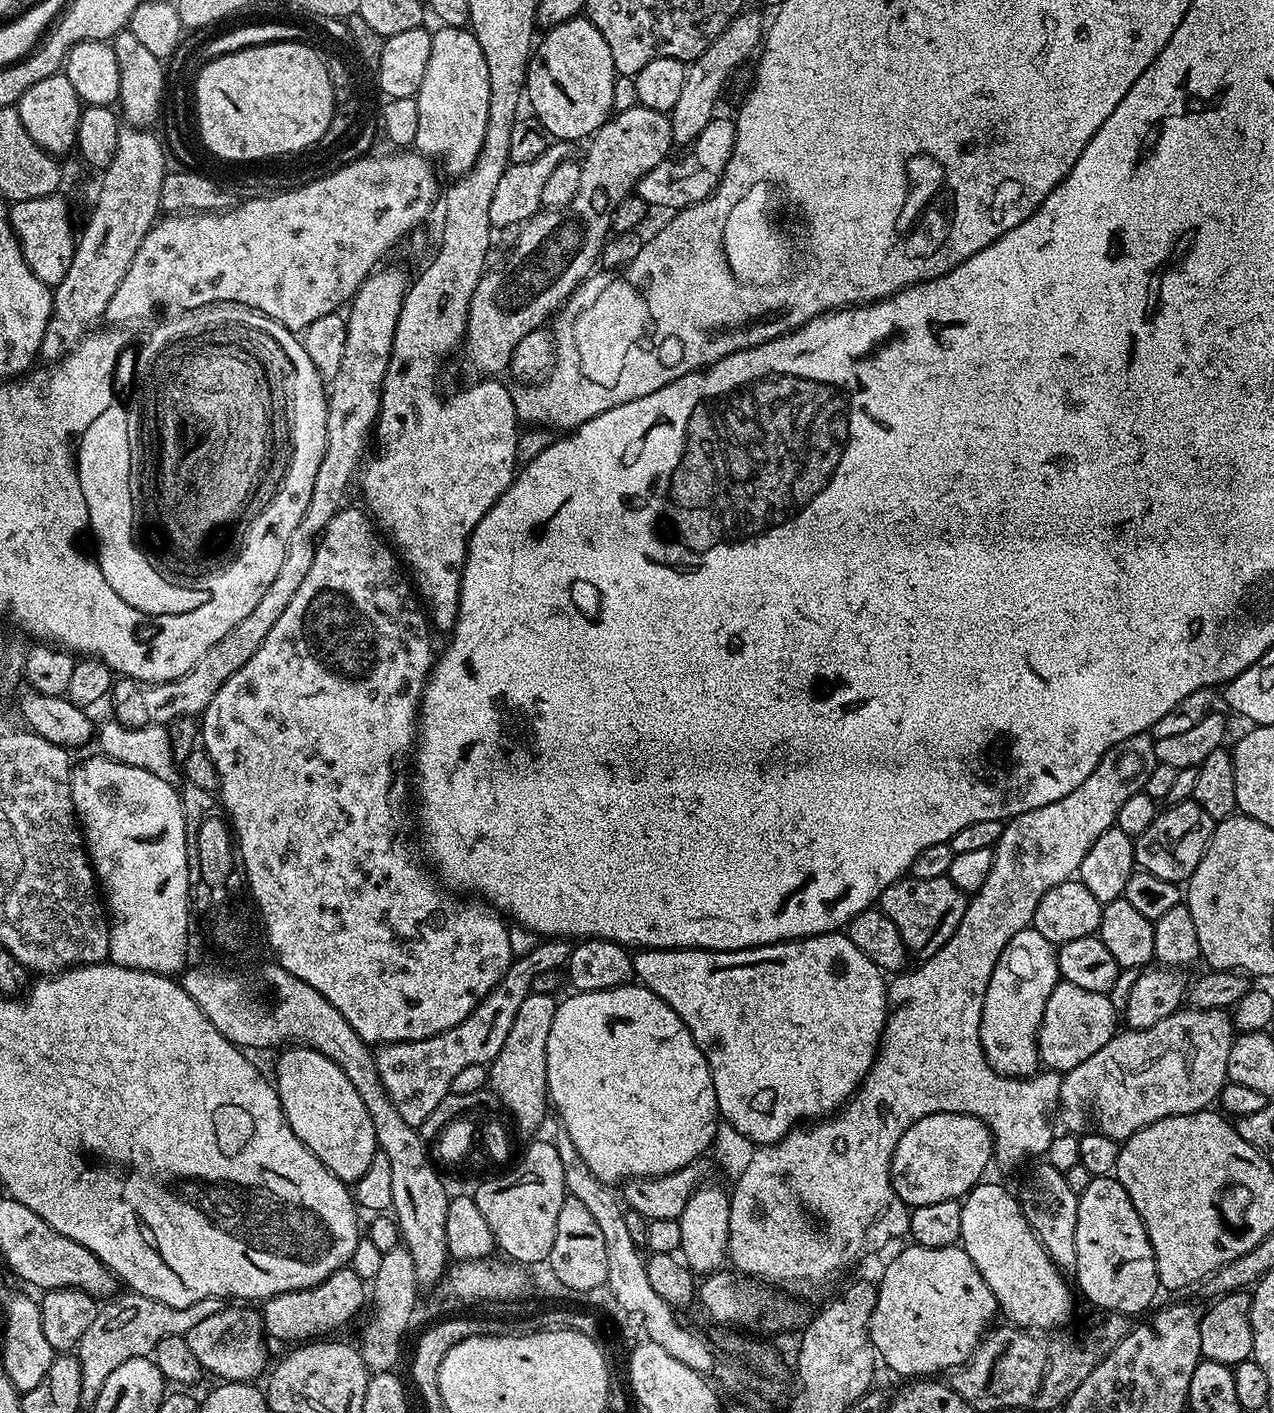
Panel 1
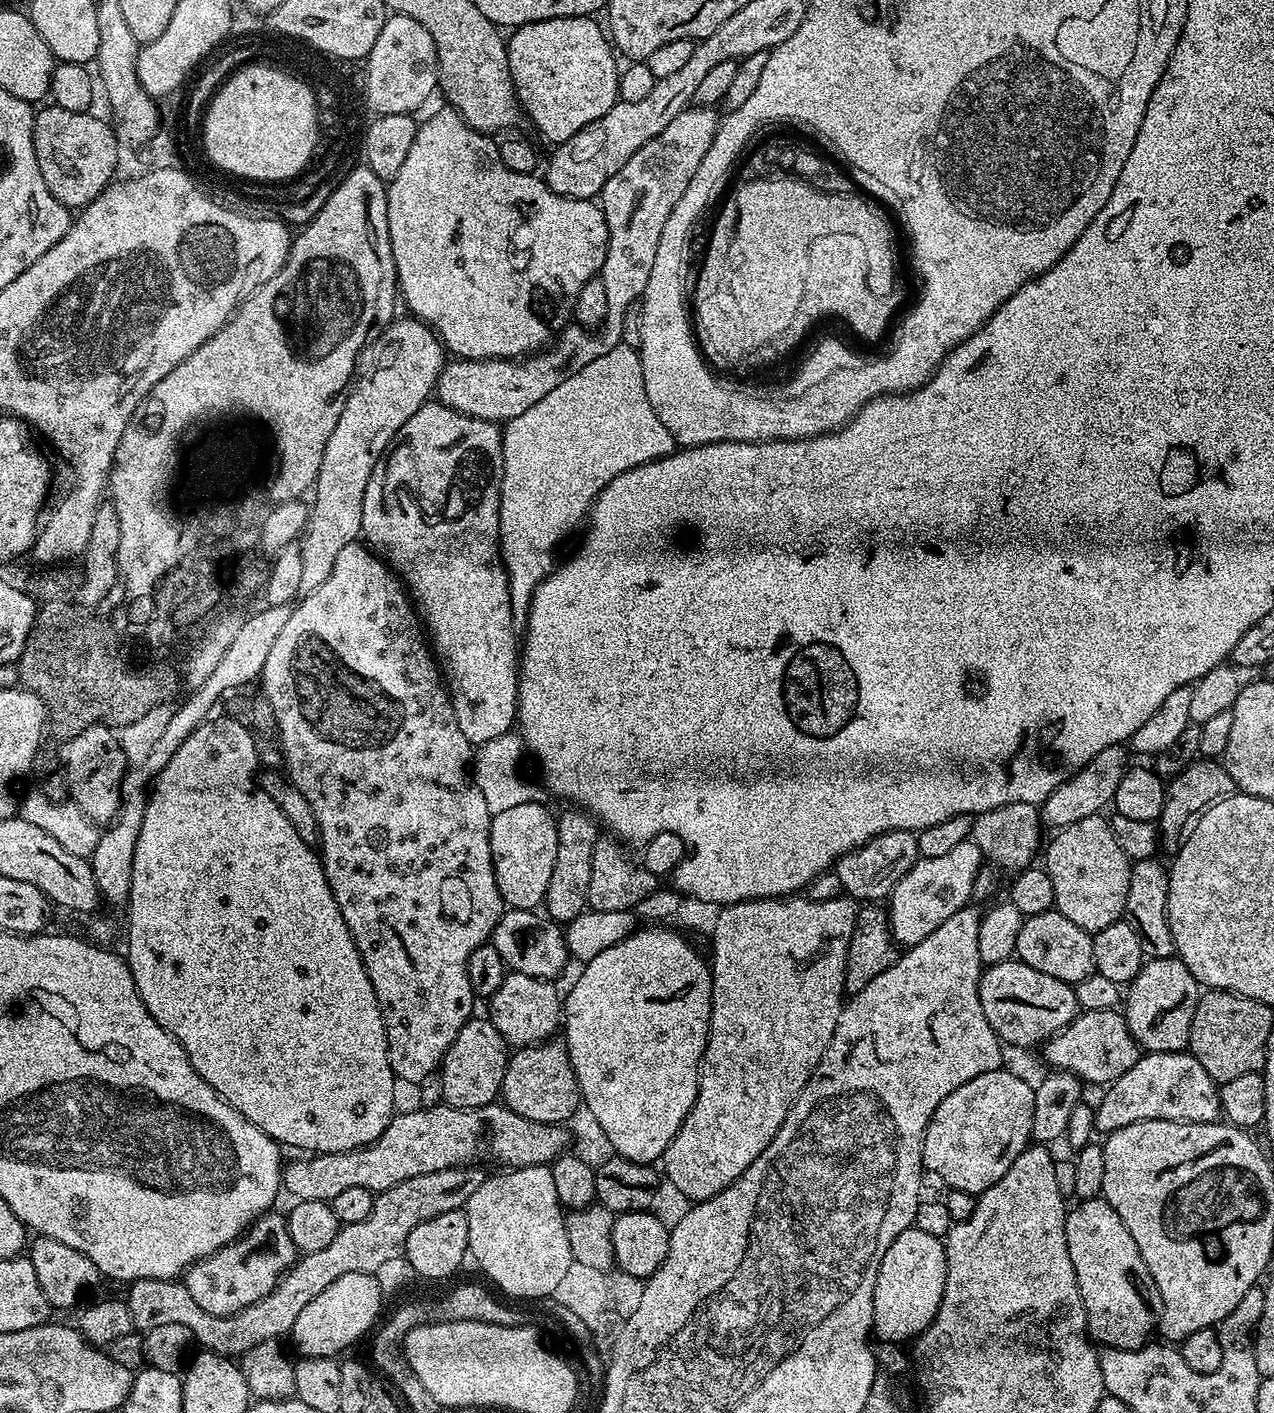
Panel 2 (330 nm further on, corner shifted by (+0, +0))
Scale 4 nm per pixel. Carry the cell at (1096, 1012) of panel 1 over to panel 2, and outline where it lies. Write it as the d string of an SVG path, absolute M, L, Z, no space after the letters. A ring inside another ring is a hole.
M1015 958L989 964L981 971L978 998L982 1002L982 1011L986 1013L988 1025L996 1031L996 1035L1005 1045L1013 1044L1016 1048L1032 1048L1035 1044L1047 1044L1051 1036L1057 1036L1081 1011L1073 985L1058 978L1050 978L1050 974L1042 974L1042 970L1034 970L1034 966L1026 966Z

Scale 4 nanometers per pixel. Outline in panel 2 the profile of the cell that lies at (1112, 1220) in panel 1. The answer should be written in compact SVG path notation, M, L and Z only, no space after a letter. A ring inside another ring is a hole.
M1103 1198L1082 1200L1077 1208L1067 1213L1066 1250L1070 1250L1070 1262L1074 1262L1074 1274L1078 1278L1078 1290L1082 1294L1082 1302L1088 1315L1088 1331L1093 1341L1110 1348L1122 1350L1138 1350L1149 1343L1151 1332L1157 1331L1162 1310L1162 1298L1158 1294L1158 1286L1154 1286L1154 1278L1150 1278L1150 1270L1146 1270L1146 1262L1142 1262L1142 1254L1138 1254L1138 1245L1130 1238L1130 1230L1122 1223L1122 1218L1107 1204Z

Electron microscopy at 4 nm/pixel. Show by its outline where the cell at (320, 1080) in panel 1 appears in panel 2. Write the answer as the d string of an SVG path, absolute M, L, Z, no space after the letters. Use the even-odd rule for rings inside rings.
M218 716L205 720L204 723L195 728L193 733L180 746L180 749L174 753L166 768L157 774L148 793L148 804L145 807L145 816L142 818L141 833L138 834L137 845L134 846L132 881L126 901L126 908L128 908L128 952L126 951L128 969L134 978L134 986L142 998L146 1010L150 1010L154 1022L158 1022L158 1026L162 1026L162 1030L170 1033L184 1047L198 1075L227 1104L234 1106L234 1110L238 1110L250 1122L254 1122L254 1126L258 1126L258 1130L262 1130L270 1139L281 1146L289 1144L292 1148L305 1148L308 1151L305 1153L308 1154L349 1152L355 1148L364 1148L367 1144L372 1144L377 1140L391 1122L394 1115L392 1107L396 1104L396 1087L398 1087L396 1075L392 1073L392 1067L390 1066L388 1039L384 1029L382 1010L378 1006L378 998L374 994L374 986L366 974L366 966L362 962L358 946L342 918L342 910L338 910L338 902L334 902L334 894L328 885L328 879L324 873L324 866L320 862L317 849L311 844L302 842L302 838L298 838L298 830L294 830L294 826L290 826L290 818L286 818L286 814L282 814L282 810L278 810L278 802L274 802L274 798L270 798L267 790L263 787L260 789L256 785L256 767L260 764L260 752L256 749L257 737L254 735L253 729L251 727L248 729L242 721L235 720L232 716Z

